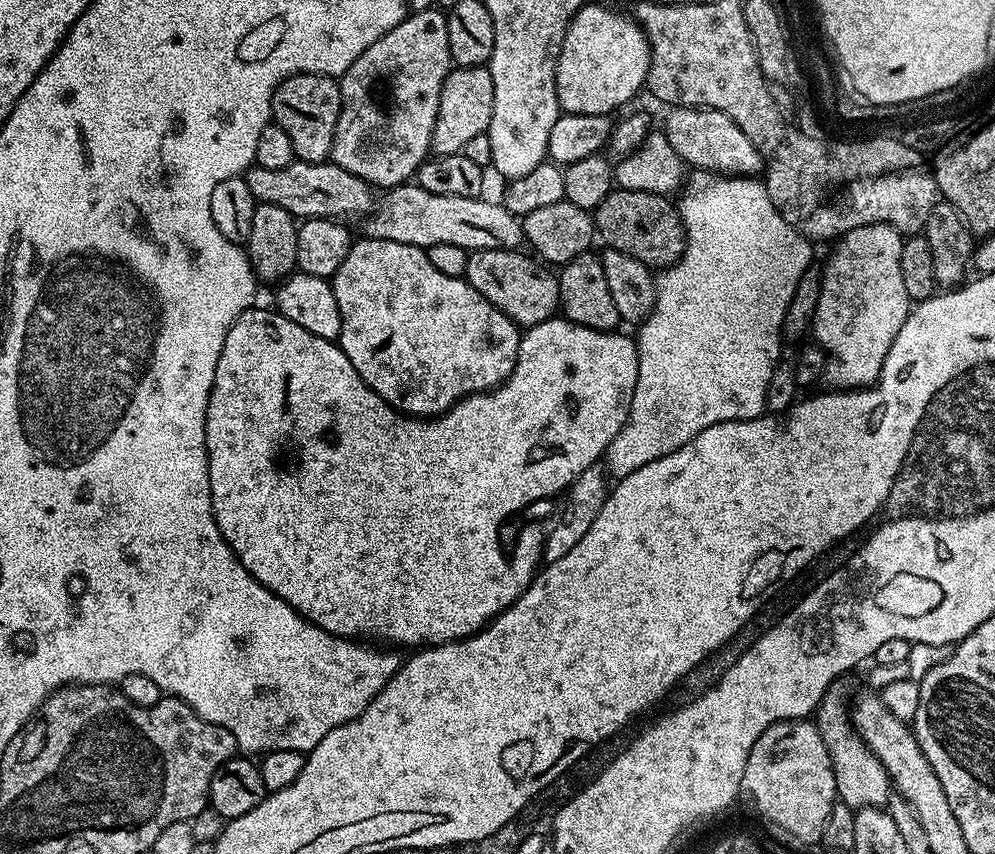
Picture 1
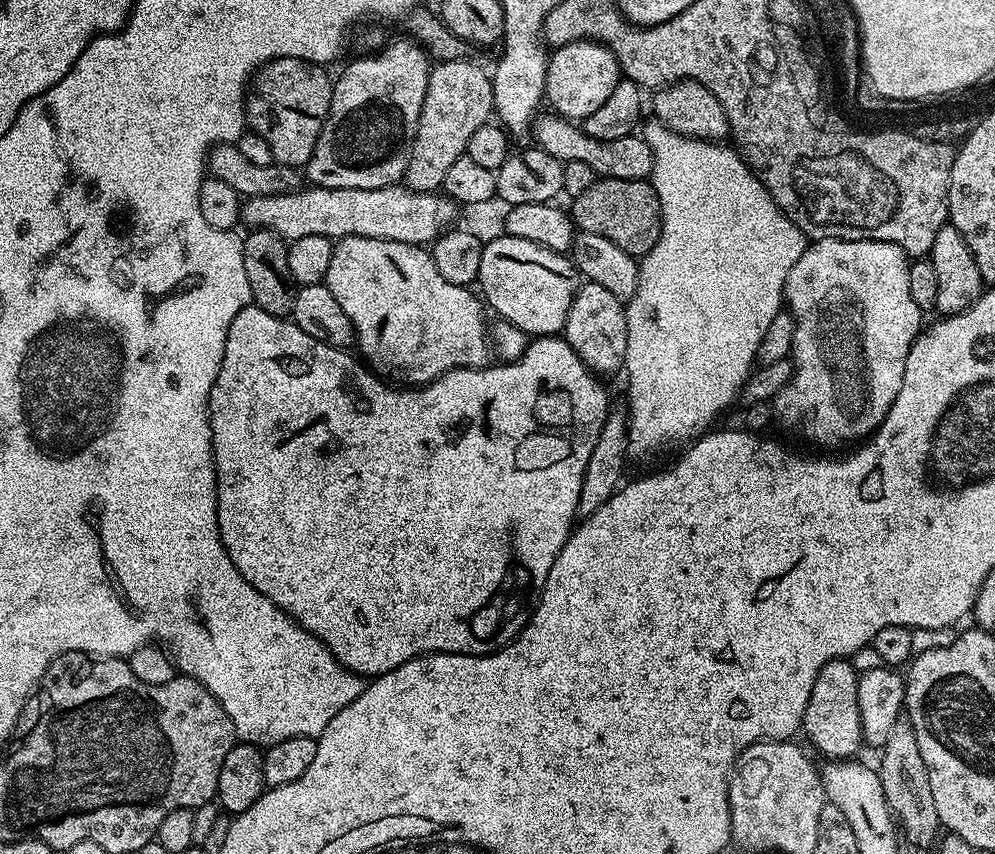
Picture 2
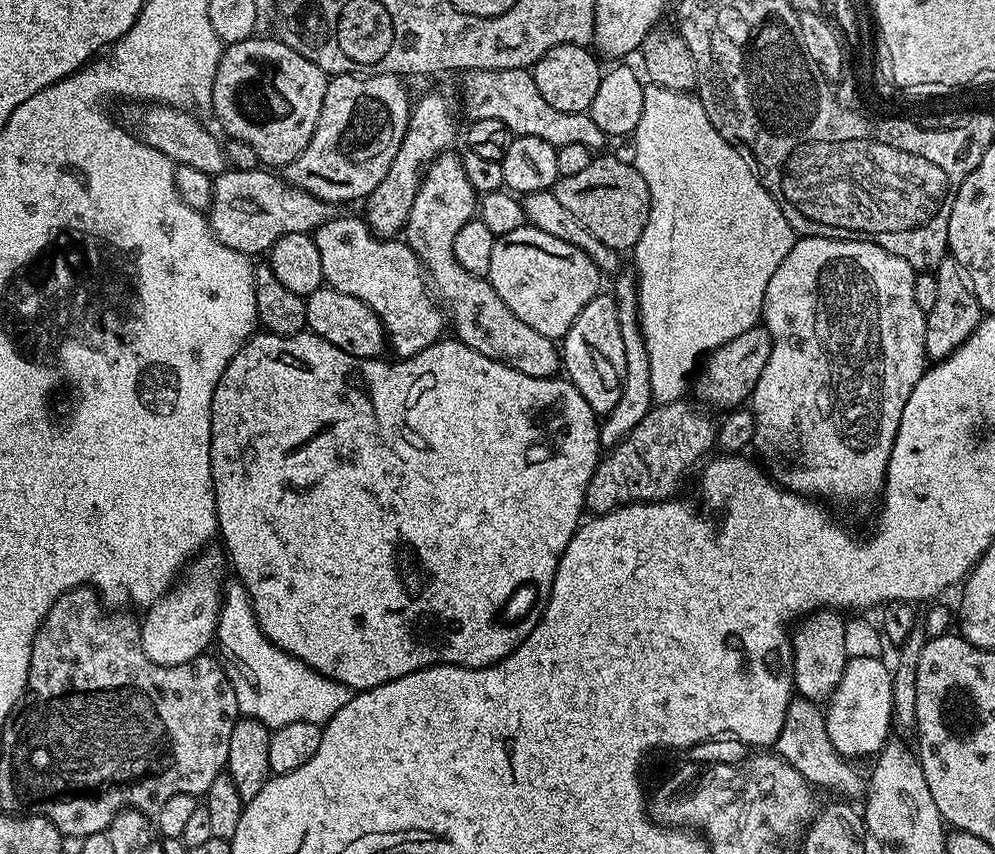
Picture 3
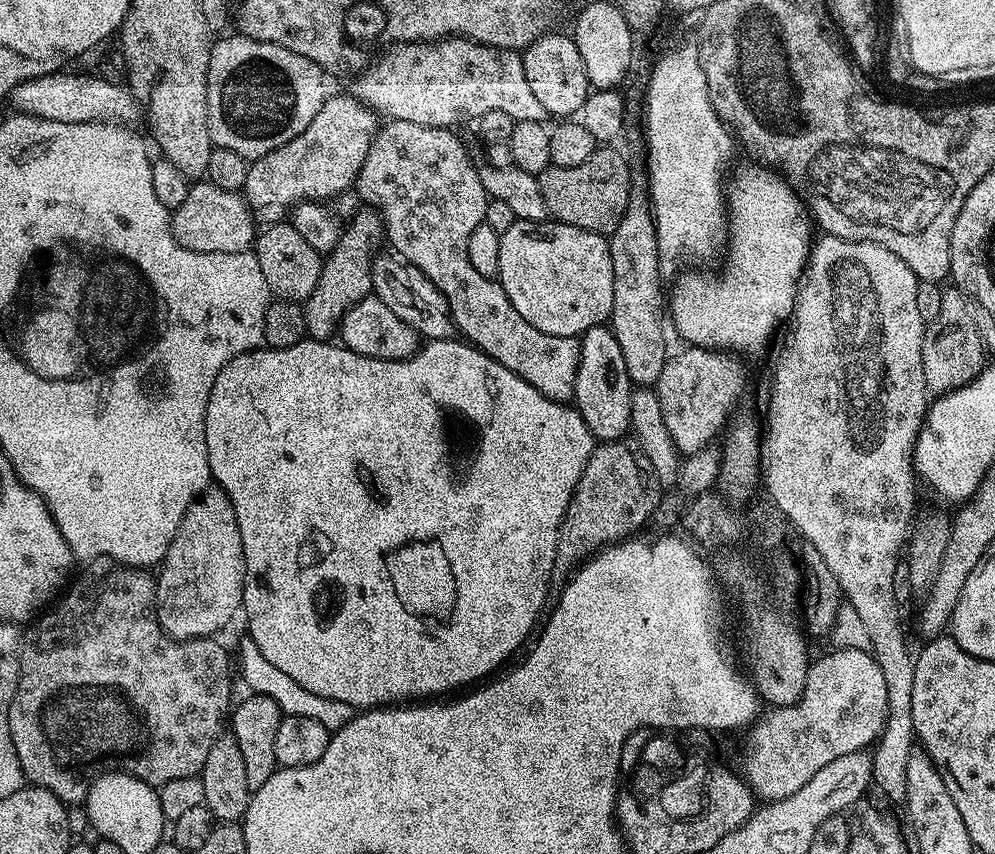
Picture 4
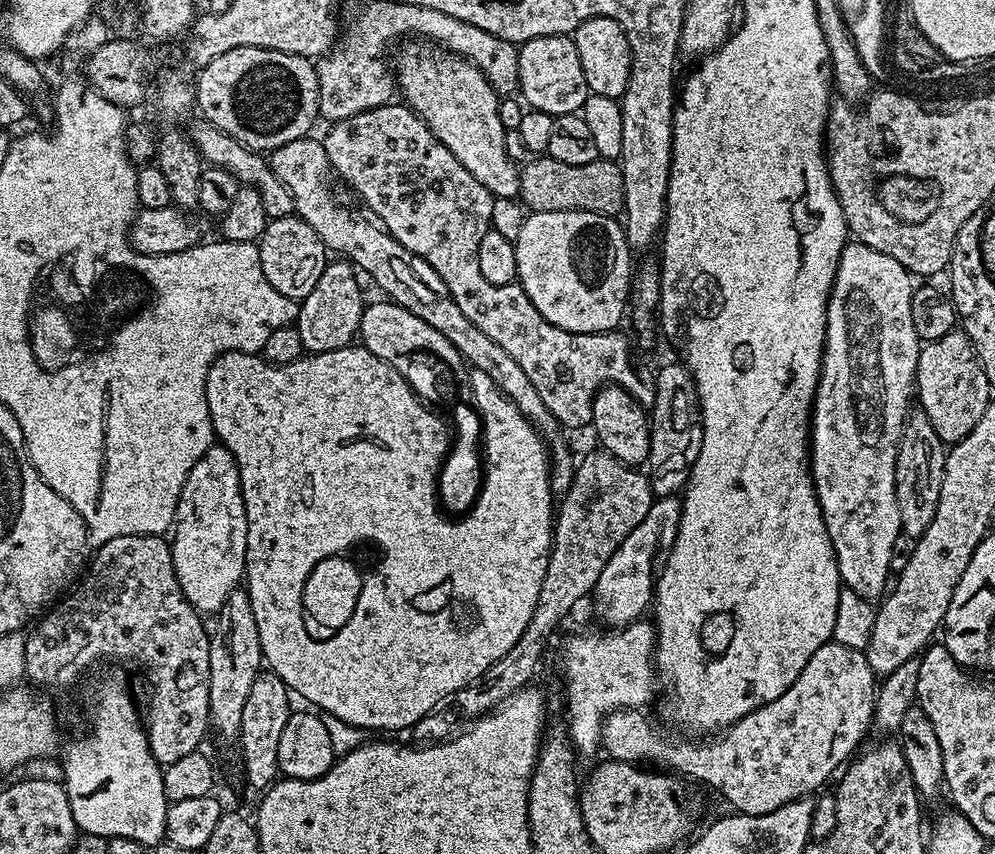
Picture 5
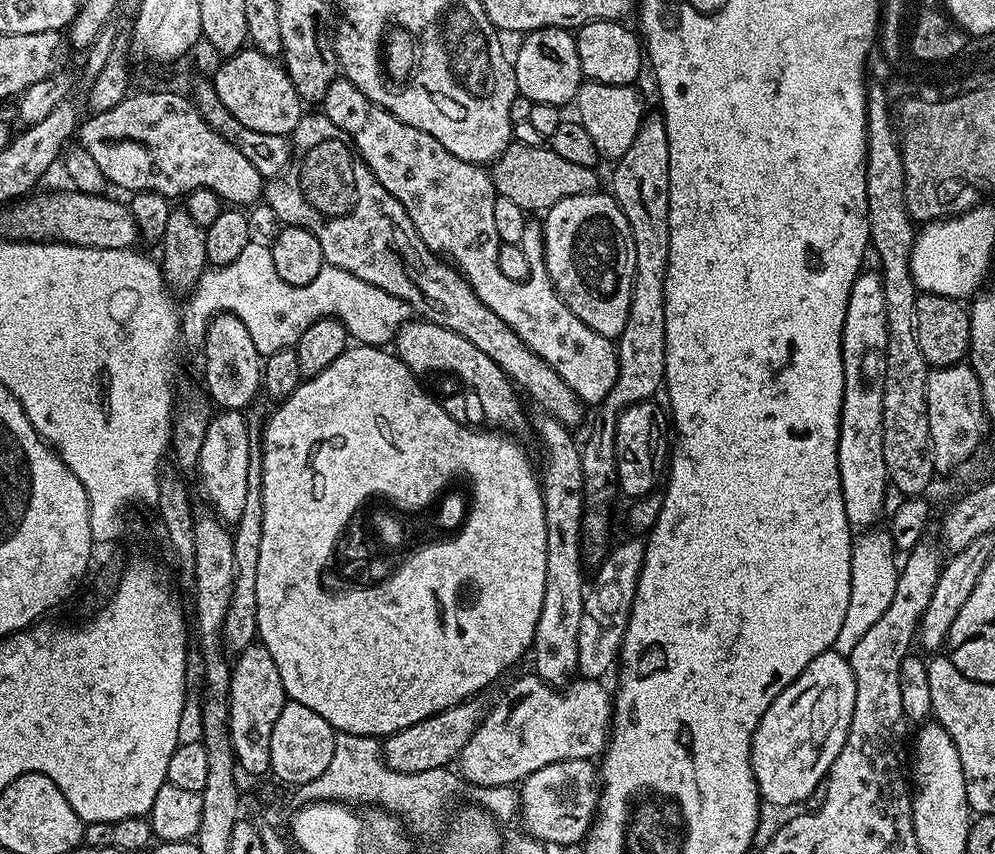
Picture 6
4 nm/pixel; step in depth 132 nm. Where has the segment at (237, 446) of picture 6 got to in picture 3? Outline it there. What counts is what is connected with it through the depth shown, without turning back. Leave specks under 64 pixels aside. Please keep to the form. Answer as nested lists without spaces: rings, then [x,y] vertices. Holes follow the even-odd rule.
[[[209,546],[196,553],[181,571],[177,581],[160,600],[147,605],[148,612],[139,621],[142,650],[158,666],[190,664],[194,657],[209,651],[220,621],[226,556],[219,547]]]

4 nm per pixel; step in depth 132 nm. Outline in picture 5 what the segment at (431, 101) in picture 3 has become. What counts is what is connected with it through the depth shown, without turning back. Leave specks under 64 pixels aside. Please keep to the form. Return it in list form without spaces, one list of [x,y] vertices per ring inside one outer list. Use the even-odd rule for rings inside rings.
[[[333,259],[322,270],[322,278],[318,278],[314,290],[299,301],[294,327],[298,330],[298,338],[302,338],[305,353],[346,348],[357,339],[366,299],[356,276],[357,269],[347,259]]]

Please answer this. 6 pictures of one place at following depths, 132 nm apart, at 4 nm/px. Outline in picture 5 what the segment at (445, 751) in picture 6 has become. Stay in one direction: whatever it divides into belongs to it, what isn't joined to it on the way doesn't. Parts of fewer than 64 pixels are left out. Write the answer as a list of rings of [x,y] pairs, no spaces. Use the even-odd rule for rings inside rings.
[[[603,450],[588,452],[584,457],[579,457],[572,486],[568,492],[563,493],[562,500],[564,502],[561,506],[559,503],[554,514],[552,551],[548,554],[548,565],[542,582],[542,590],[538,594],[534,614],[530,618],[526,630],[522,630],[522,638],[518,638],[518,642],[514,642],[514,646],[510,646],[510,650],[506,650],[506,654],[502,654],[502,658],[498,658],[498,662],[494,662],[494,666],[490,666],[486,670],[486,674],[478,674],[478,678],[474,678],[474,682],[470,682],[462,690],[444,696],[442,702],[438,702],[438,706],[434,706],[434,710],[427,712],[417,724],[412,725],[411,735],[416,735],[420,739],[417,741],[420,742],[447,740],[469,722],[479,720],[480,717],[486,716],[490,712],[495,712],[496,707],[515,692],[521,692],[523,688],[529,687],[533,683],[532,675],[535,674],[536,667],[539,666],[540,659],[544,656],[544,647],[547,646],[552,631],[559,626],[560,619],[575,606],[576,600],[582,599],[583,596],[585,599],[591,593],[592,587],[598,582],[598,574],[602,574],[602,566],[606,566],[606,562],[610,562],[610,554],[614,554],[614,550],[618,550],[618,546],[622,546],[622,542],[626,542],[626,534],[630,534],[630,530],[634,530],[634,526],[638,526],[638,522],[642,522],[642,518],[646,518],[646,510],[650,510],[653,499],[648,477],[639,467],[624,464]]]

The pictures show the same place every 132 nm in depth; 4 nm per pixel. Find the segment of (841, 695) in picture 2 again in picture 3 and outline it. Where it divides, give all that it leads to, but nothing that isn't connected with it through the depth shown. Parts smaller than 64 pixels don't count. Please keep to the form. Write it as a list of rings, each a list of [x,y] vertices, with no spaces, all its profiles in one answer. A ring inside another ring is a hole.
[[[836,610],[809,614],[795,625],[792,637],[792,682],[795,691],[805,700],[824,702],[842,682],[849,657],[845,649],[845,617]]]

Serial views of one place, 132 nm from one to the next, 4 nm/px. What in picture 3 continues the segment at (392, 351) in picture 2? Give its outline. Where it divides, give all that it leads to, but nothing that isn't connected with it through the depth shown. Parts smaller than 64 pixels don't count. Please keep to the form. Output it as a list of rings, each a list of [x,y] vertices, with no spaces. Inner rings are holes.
[[[337,214],[332,217],[330,222],[326,222],[322,227],[316,229],[314,233],[318,255],[322,258],[324,284],[342,294],[350,294],[350,298],[358,298],[358,302],[366,302],[366,306],[370,306],[370,310],[374,310],[374,314],[378,314],[386,333],[387,343],[390,345],[391,351],[392,348],[396,351],[397,357],[403,358],[418,354],[422,350],[426,350],[426,346],[435,344],[445,335],[445,313],[442,311],[441,305],[434,299],[433,293],[426,283],[426,273],[411,246],[400,238],[377,236],[369,228],[367,219],[357,216]]]

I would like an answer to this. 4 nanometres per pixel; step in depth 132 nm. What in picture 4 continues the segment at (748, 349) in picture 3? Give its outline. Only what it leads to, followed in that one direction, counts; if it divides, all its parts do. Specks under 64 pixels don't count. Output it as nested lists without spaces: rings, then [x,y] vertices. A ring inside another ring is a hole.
[[[696,345],[683,347],[678,354],[669,355],[654,391],[658,406],[662,406],[666,430],[670,430],[674,446],[684,456],[702,450],[702,446],[713,443],[721,435],[728,414],[748,384],[748,368],[740,360],[743,359],[737,353]]]

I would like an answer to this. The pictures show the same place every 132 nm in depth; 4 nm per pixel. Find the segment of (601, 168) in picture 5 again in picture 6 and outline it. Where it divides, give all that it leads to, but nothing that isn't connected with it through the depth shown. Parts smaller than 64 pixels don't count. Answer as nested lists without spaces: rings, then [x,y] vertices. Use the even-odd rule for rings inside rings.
[[[515,142],[508,145],[508,149],[490,168],[492,185],[496,187],[497,193],[511,198],[517,206],[522,206],[522,210],[529,214],[547,213],[548,209],[562,202],[562,198],[574,198],[574,194],[597,191],[601,184],[596,174],[598,174],[596,168],[566,162],[566,158],[554,154],[551,146],[526,146]]]

